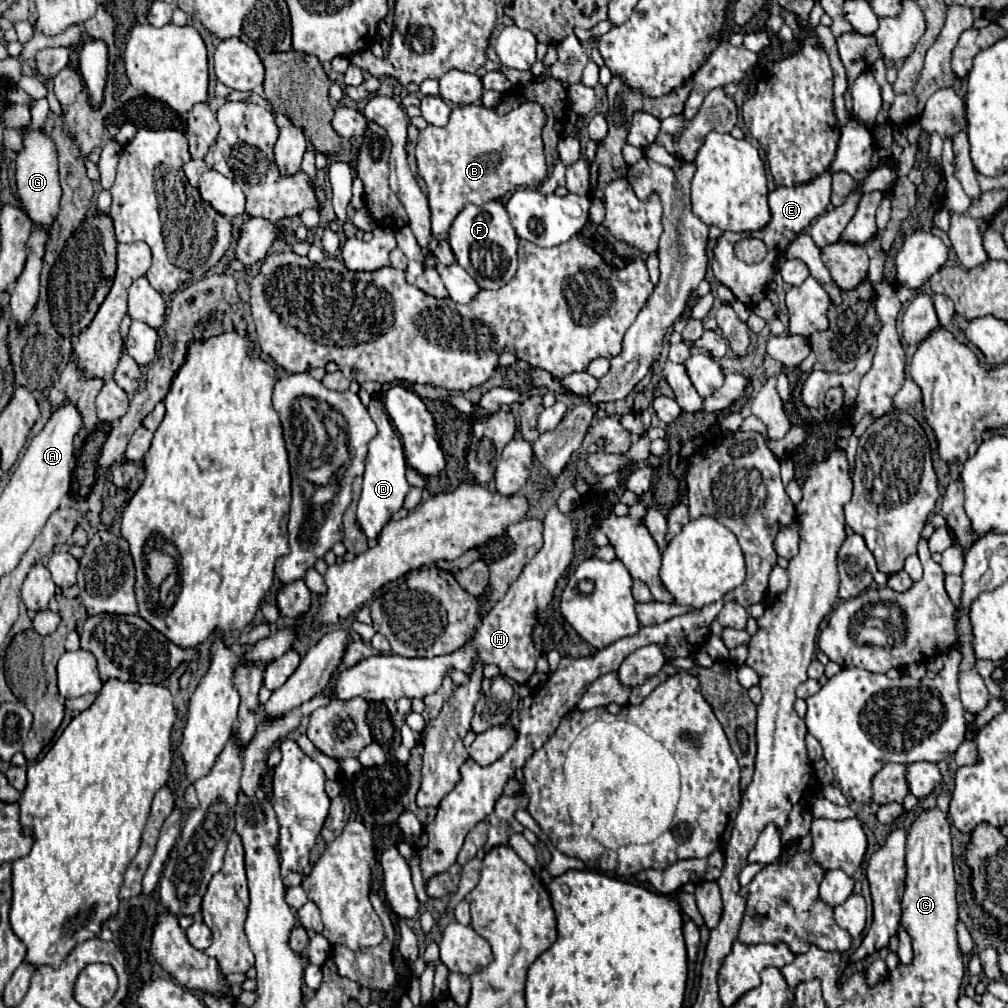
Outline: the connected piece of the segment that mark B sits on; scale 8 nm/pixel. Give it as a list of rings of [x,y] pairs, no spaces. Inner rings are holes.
[[[523,102],[519,108],[499,116],[493,108],[485,108],[481,104],[467,104],[457,106],[451,110],[447,126],[427,126],[419,132],[419,142],[415,148],[417,156],[417,170],[419,176],[425,180],[429,190],[429,206],[431,206],[431,230],[433,236],[441,236],[449,230],[455,216],[461,212],[461,208],[467,202],[473,202],[477,206],[483,206],[489,200],[499,200],[507,192],[511,192],[517,186],[535,188],[543,182],[547,176],[547,164],[545,164],[545,152],[543,152],[543,140],[541,132],[547,122],[547,114],[543,112],[541,104],[535,102]]]

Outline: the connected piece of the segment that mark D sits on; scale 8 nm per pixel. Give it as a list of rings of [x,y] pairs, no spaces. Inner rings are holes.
[[[373,398],[367,408],[369,408],[373,422],[379,428],[379,434],[369,444],[369,458],[367,458],[367,466],[365,466],[365,474],[363,474],[363,492],[361,492],[357,506],[357,522],[369,538],[377,538],[381,528],[387,524],[387,520],[391,520],[391,516],[403,506],[403,500],[409,492],[409,484],[405,478],[407,462],[405,462],[405,454],[403,454],[403,442],[401,442],[397,430],[393,430],[393,426],[391,426],[383,400]]]

